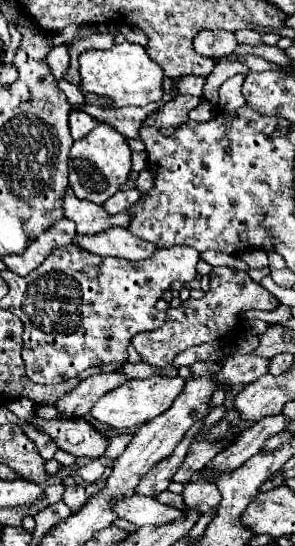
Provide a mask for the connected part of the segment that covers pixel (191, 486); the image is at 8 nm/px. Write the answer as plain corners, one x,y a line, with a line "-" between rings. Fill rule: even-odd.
187,482
181,496
189,508
199,508
201,514
217,508
221,502
221,494
213,482

